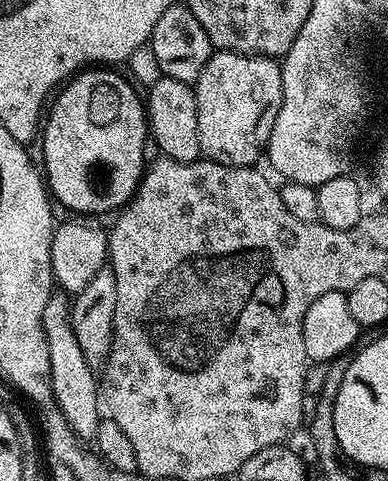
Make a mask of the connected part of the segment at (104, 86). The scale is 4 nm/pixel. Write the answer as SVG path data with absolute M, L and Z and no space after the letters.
M89 68L70 77L56 91L48 107L47 117L43 122L43 133L39 138L41 154L45 157L43 174L47 179L50 195L58 203L61 201L67 209L78 210L81 213L78 215L81 216L105 214L108 210L120 211L136 194L141 175L147 166L147 115L142 95L136 94L138 91L128 77L120 78L113 70L116 69Z

